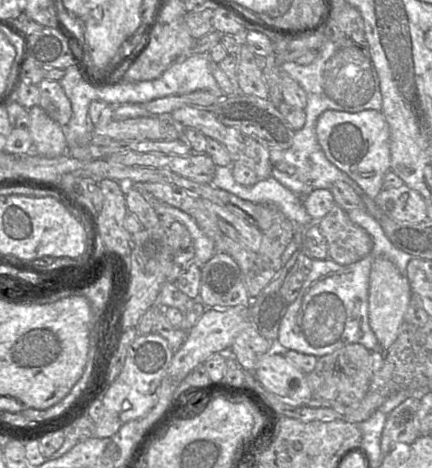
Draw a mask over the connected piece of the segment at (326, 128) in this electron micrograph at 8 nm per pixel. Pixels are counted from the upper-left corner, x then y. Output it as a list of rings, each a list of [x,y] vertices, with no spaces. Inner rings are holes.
[[[326,110],[317,120],[316,135],[327,159],[354,180],[365,195],[375,199],[383,190],[384,176],[391,169],[390,128],[382,112]]]

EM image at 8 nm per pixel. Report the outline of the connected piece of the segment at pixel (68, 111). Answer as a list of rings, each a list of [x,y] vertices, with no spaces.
[[[43,79],[39,85],[41,106],[62,127],[66,127],[72,116],[72,106],[59,81]]]

